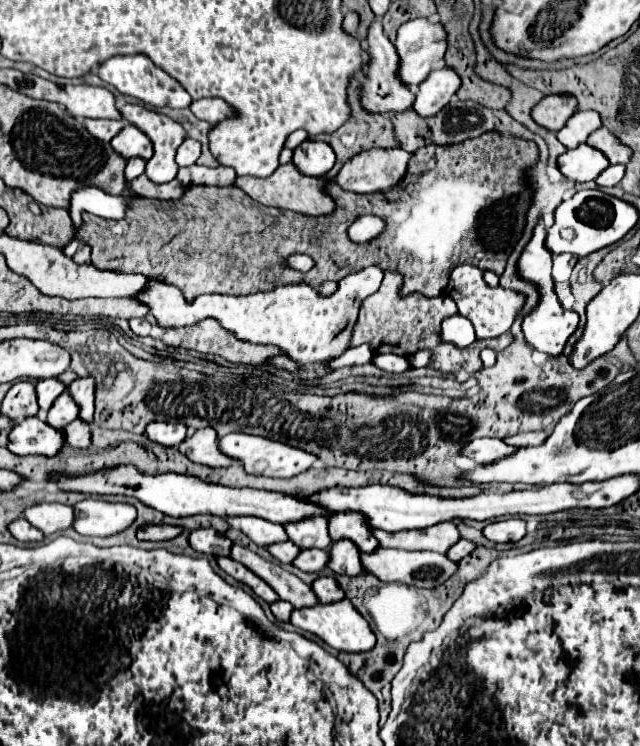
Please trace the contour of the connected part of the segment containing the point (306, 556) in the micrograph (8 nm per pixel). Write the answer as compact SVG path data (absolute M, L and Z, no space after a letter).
M319 548L301 550L297 560L293 560L293 566L297 566L303 572L321 572L329 562L329 552Z

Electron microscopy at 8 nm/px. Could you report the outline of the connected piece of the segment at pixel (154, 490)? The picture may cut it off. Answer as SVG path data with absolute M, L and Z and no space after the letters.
M119 466L105 472L95 472L89 476L77 476L77 478L65 478L57 476L57 484L61 490L73 490L73 492L89 492L89 494L127 494L135 496L147 506L169 514L169 516L195 516L195 514L213 514L213 516L257 516L269 522L277 524L289 524L299 522L313 516L331 516L325 506L281 494L281 492L267 492L267 490L253 490L253 488L229 488L221 484L203 482L197 476L191 474L157 474L157 476L141 476L133 466Z

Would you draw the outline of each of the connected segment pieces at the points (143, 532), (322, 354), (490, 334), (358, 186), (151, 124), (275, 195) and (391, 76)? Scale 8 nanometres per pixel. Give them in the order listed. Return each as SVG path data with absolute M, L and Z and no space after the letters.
M145 526L137 532L137 538L139 540L153 540L153 542L159 542L159 540L173 540L177 538L179 534L183 532L181 526Z
M367 266L359 272L347 274L339 280L339 290L329 298L319 298L313 288L305 282L283 284L273 290L255 292L247 296L229 296L229 294L201 294L193 302L183 298L165 300L163 282L149 280L147 290L139 296L151 308L151 314L157 318L159 326L185 326L195 324L203 318L217 318L221 326L229 332L235 332L241 340L255 344L275 344L289 358L311 364L327 362L341 356L349 348L351 328L357 320L357 312L365 296L377 292L383 278L383 270L377 266Z
M461 264L453 270L445 294L453 298L457 304L458 313L471 320L477 339L495 338L507 332L515 322L515 318L519 316L519 312L523 310L523 304L527 300L527 296L521 292L513 292L503 286L491 288L483 280L483 272L471 264Z
M371 148L353 156L333 182L349 192L371 194L397 186L413 154L403 148Z
M125 104L121 108L121 114L133 126L143 130L153 142L155 154L153 154L153 158L147 160L145 176L157 184L175 180L177 170L179 170L179 166L175 162L175 152L185 138L183 126L179 122L175 122L173 118L147 110L145 106L139 106L139 104Z
M293 164L281 166L279 172L273 174L273 176L269 176L269 178L253 178L253 176L237 178L235 180L235 186L239 186L253 200L257 200L257 202L261 202L265 206L293 210L293 212L309 214L309 216L323 216L323 214L331 214L335 210L335 200L325 190L327 180L325 178L309 178L309 176L303 176Z
M379 22L371 24L369 36L367 36L367 52L371 56L369 60L369 72L367 82L363 84L363 106L369 112L403 112L409 108L415 100L415 94L409 86L405 86L399 78L399 56L395 52L395 46L389 42L389 38L383 32L383 26Z

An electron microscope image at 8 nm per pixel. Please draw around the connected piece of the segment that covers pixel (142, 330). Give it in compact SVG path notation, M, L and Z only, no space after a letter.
M133 318L133 320L129 320L129 324L137 336L149 336L151 334L151 324L145 318Z

